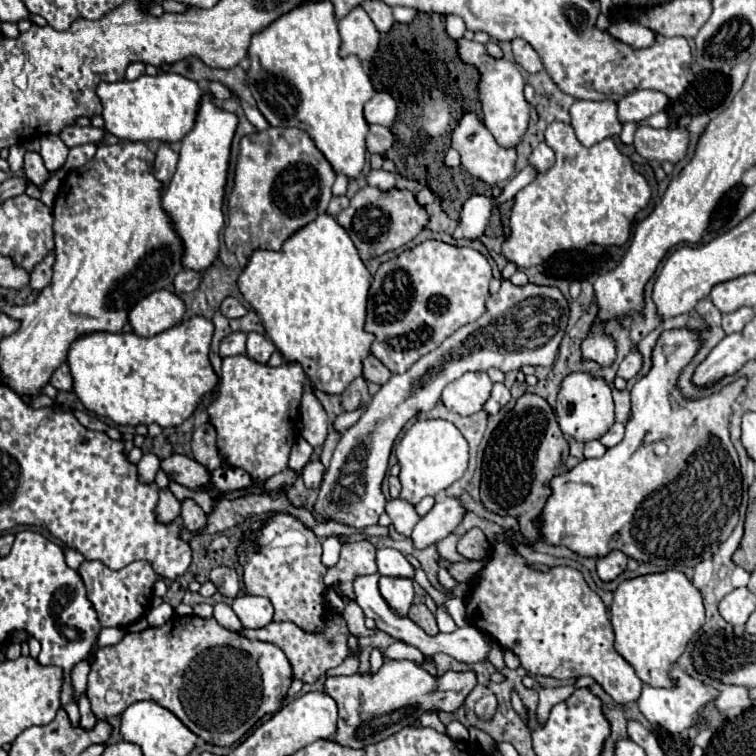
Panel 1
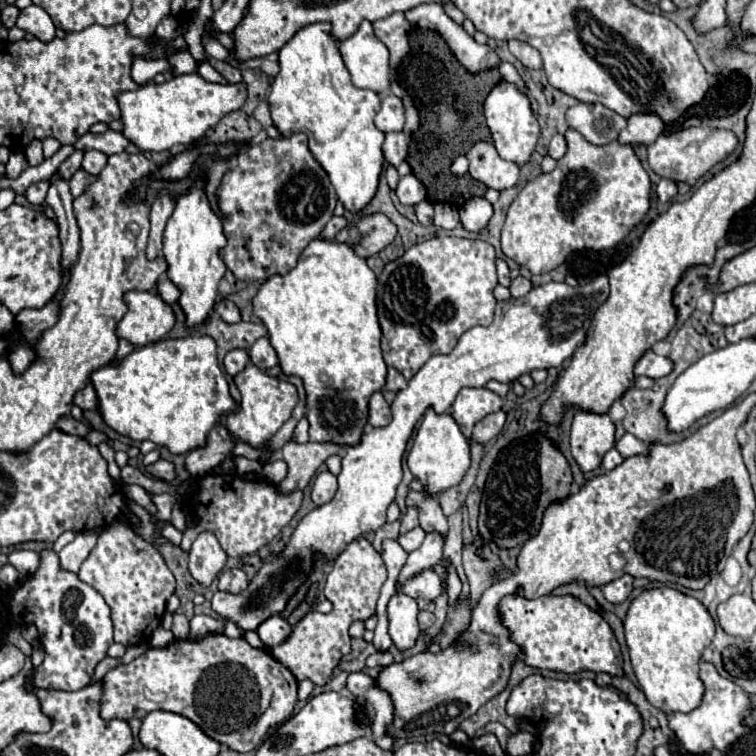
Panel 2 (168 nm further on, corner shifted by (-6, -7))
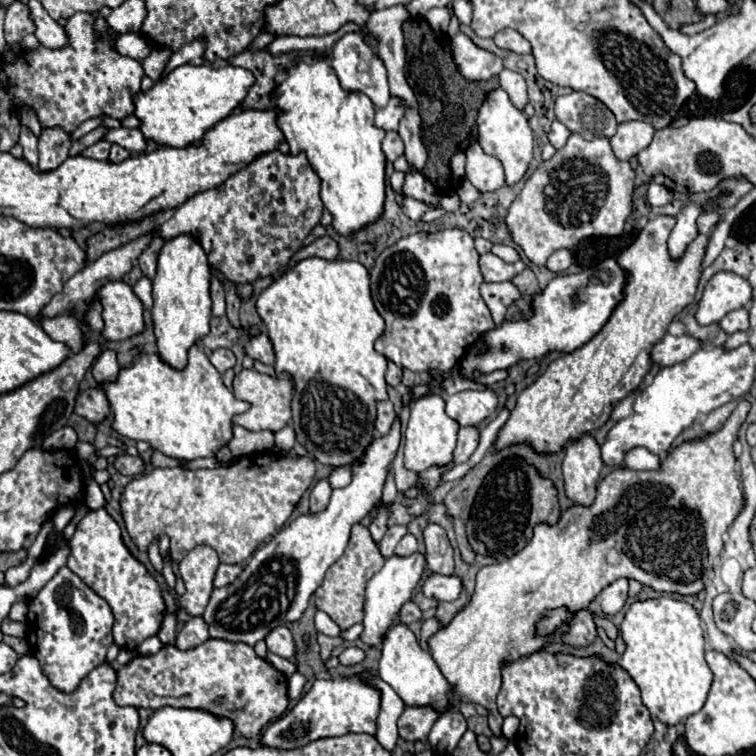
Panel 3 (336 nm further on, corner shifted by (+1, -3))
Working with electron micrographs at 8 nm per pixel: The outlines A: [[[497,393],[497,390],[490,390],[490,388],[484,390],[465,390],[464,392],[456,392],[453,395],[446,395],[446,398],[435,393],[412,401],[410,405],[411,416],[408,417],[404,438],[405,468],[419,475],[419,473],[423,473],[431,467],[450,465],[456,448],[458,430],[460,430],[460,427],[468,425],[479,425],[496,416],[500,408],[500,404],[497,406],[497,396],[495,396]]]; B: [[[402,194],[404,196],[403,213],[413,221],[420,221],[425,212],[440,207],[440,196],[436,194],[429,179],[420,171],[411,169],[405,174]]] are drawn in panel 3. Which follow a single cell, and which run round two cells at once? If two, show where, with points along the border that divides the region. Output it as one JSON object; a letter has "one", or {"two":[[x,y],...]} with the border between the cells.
{"A":{"two":[[445,398],[444,411],[459,427]]},"B":{"two":[[404,197],[412,197],[427,203],[438,202]]}}

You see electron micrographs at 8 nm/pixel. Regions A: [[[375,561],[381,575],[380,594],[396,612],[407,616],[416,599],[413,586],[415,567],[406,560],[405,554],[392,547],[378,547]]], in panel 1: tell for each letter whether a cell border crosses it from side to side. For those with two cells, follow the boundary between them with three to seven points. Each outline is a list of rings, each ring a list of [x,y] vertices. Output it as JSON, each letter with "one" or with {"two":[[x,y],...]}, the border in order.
{"A":{"two":[[381,576],[406,576],[412,580]]}}

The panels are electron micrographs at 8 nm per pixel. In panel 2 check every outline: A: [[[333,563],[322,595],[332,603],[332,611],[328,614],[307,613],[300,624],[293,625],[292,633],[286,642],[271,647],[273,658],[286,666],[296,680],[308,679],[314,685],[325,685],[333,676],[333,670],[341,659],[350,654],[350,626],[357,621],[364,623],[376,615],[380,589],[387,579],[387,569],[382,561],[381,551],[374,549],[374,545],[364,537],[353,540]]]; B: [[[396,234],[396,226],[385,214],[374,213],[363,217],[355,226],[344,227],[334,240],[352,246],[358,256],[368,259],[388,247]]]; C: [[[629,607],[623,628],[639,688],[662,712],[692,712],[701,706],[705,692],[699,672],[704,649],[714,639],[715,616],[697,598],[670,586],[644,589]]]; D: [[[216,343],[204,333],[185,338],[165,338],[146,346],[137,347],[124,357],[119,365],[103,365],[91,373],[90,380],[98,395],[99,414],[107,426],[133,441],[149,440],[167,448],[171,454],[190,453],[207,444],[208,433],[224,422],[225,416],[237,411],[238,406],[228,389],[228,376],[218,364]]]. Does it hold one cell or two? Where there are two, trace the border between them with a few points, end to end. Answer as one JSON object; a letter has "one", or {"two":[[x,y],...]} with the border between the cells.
{"A":"one","B":"one","C":"one","D":"one"}

